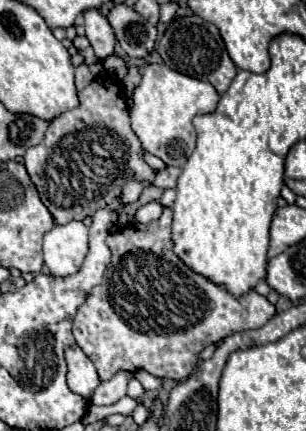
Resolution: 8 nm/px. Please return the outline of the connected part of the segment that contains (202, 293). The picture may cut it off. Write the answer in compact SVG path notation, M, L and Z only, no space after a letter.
M165 208L161 218L155 222L135 222L107 236L107 246L113 254L111 264L103 274L103 282L89 292L73 320L75 342L95 364L101 380L109 380L115 376L115 372L121 370L131 374L145 370L157 378L181 382L197 368L199 352L203 352L207 344L215 344L235 332L261 328L275 316L275 306L255 290L237 300L223 286L217 286L207 278L191 272L171 250L171 220L173 212L171 208Z

